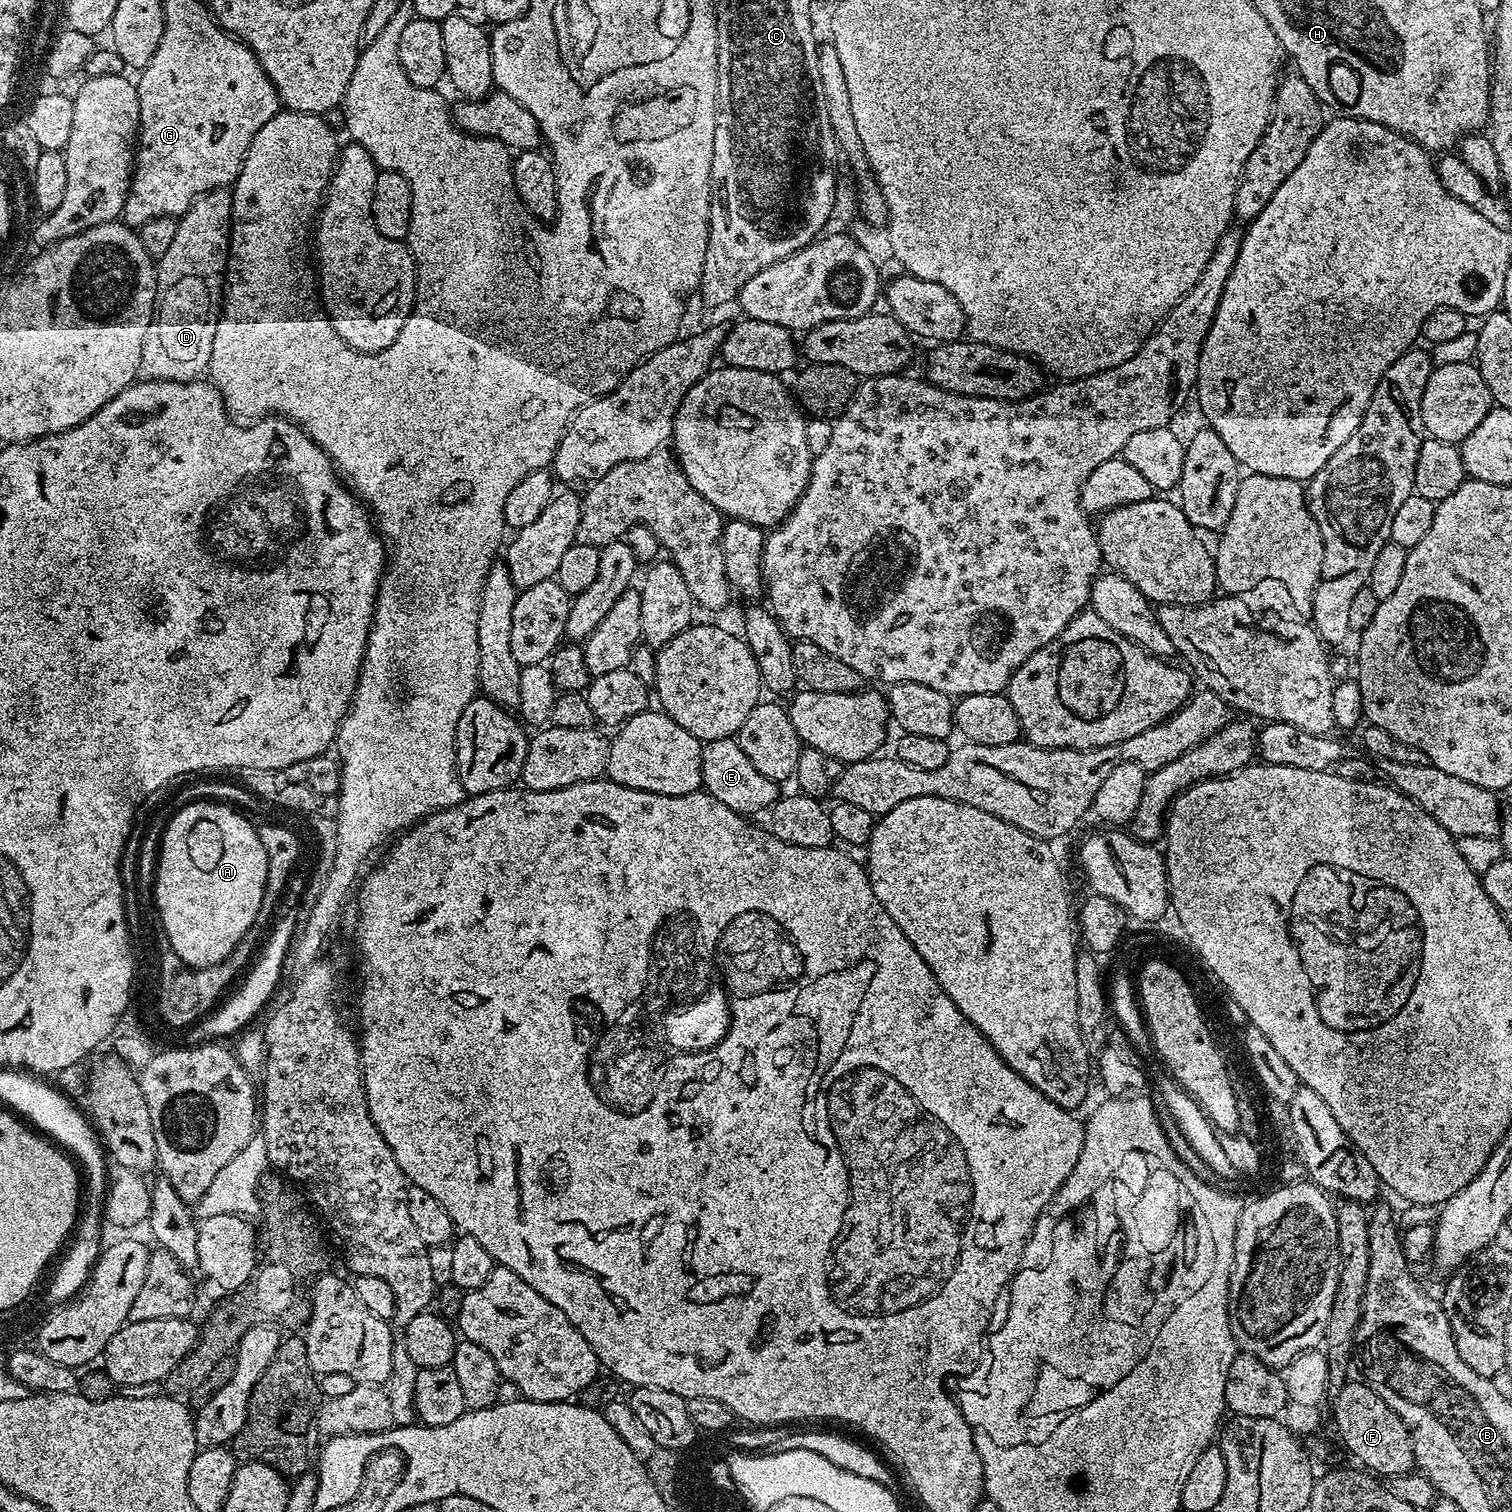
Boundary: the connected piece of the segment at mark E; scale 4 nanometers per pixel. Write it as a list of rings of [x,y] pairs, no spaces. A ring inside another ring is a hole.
[[[734,738],[727,740],[705,740],[700,745],[702,754],[702,788],[710,793],[722,806],[730,806],[739,816],[756,818],[759,814],[767,813],[768,809],[780,799],[781,785],[775,780],[766,778],[766,774],[754,770],[750,758],[742,754],[742,746]]]

